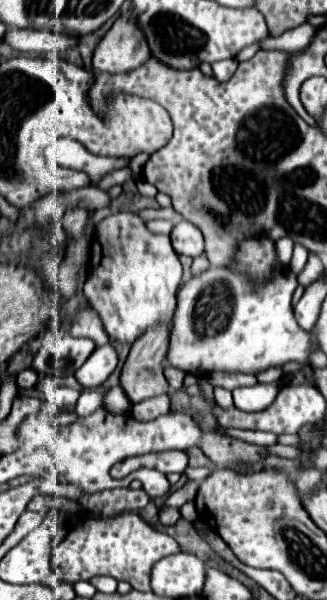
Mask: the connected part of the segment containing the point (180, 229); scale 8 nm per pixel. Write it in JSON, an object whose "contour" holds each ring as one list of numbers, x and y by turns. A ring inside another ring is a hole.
{"contour":[[181,220,179,224,175,224,175,228,171,232,171,244,177,254,185,254,185,256,195,258,203,252,201,230,197,230,187,220]]}

